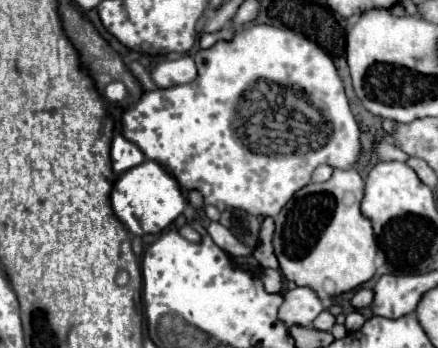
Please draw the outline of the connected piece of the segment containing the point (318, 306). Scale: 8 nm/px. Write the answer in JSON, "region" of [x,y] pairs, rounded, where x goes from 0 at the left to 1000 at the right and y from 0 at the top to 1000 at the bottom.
{"region":[[[671,825],[658,830],[648,848],[644,888],[635,911],[653,922],[653,934],[699,934],[708,940],[712,922],[740,894],[740,871],[708,825]]]}

